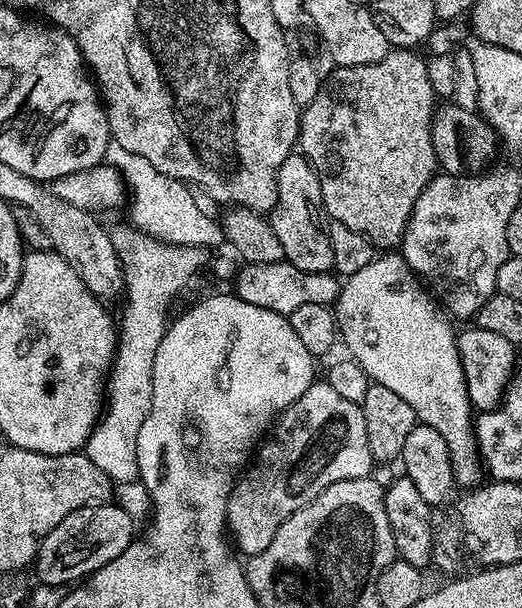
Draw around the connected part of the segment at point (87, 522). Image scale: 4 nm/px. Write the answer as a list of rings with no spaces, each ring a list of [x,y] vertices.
[[[112,506],[83,507],[58,521],[58,525],[50,529],[50,533],[40,540],[34,560],[37,580],[40,583],[58,588],[63,588],[64,583],[75,584],[102,565],[114,561],[118,553],[127,549],[130,542],[128,515],[122,508]]]

